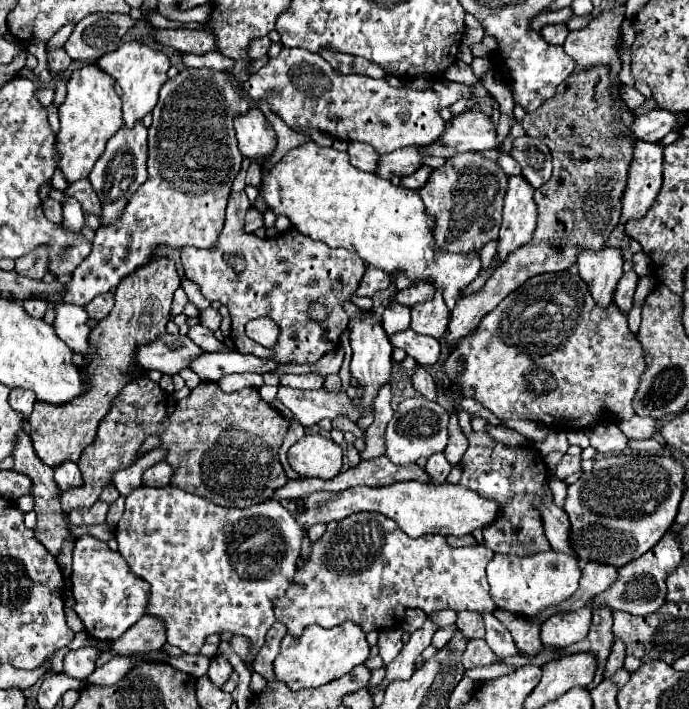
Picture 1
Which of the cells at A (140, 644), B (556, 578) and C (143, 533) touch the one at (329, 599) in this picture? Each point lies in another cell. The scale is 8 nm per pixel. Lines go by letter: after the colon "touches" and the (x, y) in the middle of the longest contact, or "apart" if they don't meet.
A: apart
B: touches (488, 583)
C: touches (284, 592)

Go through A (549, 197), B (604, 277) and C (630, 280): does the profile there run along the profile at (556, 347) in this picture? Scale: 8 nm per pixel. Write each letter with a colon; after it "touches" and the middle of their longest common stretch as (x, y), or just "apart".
A: touches (503, 298)
B: touches (592, 296)
C: touches (618, 309)

